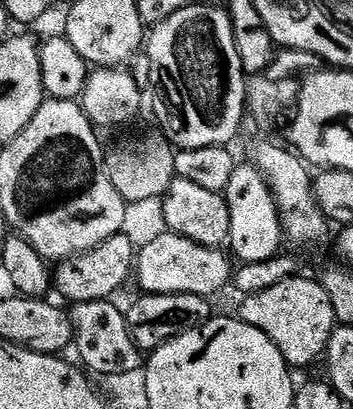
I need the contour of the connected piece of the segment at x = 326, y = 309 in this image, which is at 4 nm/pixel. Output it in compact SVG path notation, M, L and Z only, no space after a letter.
M296 275L281 283L273 283L273 287L269 287L269 291L248 293L242 300L243 302L240 303L239 310L237 310L239 320L249 323L249 327L257 327L257 331L265 331L265 335L269 335L269 339L273 339L273 343L277 343L277 351L281 351L281 355L292 370L299 371L306 365L313 364L318 357L320 360L326 354L327 344L333 331L337 328L337 322L333 302L329 300L329 293L314 276Z

